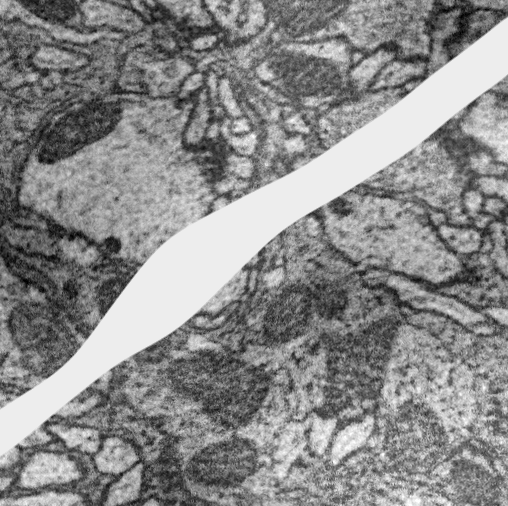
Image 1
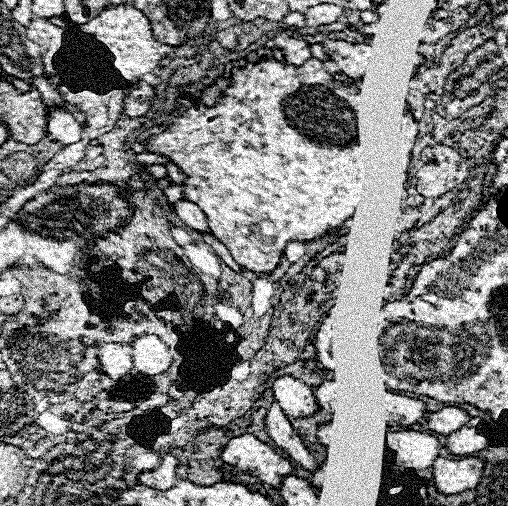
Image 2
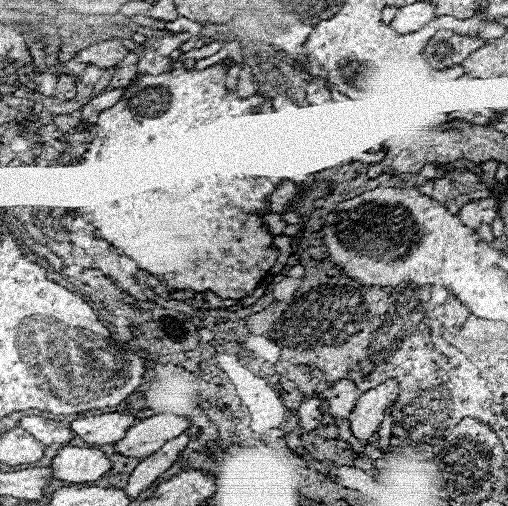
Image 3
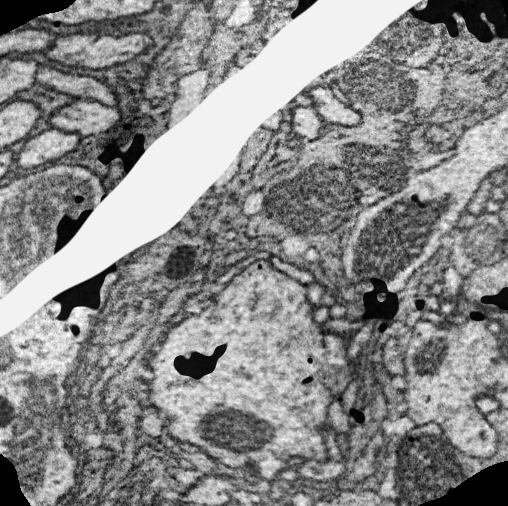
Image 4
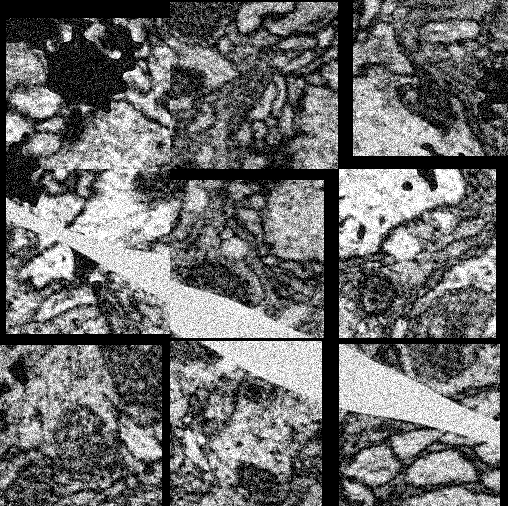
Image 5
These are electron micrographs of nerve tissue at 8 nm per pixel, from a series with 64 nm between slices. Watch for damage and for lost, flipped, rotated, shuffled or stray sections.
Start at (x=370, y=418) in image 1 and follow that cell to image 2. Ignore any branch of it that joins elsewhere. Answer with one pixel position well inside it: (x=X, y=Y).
(x=115, y=355)

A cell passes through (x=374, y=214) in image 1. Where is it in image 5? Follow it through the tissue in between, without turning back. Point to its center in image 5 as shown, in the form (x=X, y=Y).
(x=137, y=202)

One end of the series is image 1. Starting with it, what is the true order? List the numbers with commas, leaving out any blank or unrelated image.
1, 5, 3, 4, 2

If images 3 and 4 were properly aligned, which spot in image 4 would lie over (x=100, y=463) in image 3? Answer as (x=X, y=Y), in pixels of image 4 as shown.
(x=18, y=119)

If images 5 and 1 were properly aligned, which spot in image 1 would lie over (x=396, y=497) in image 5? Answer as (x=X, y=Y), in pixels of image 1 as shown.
(x=105, y=488)

